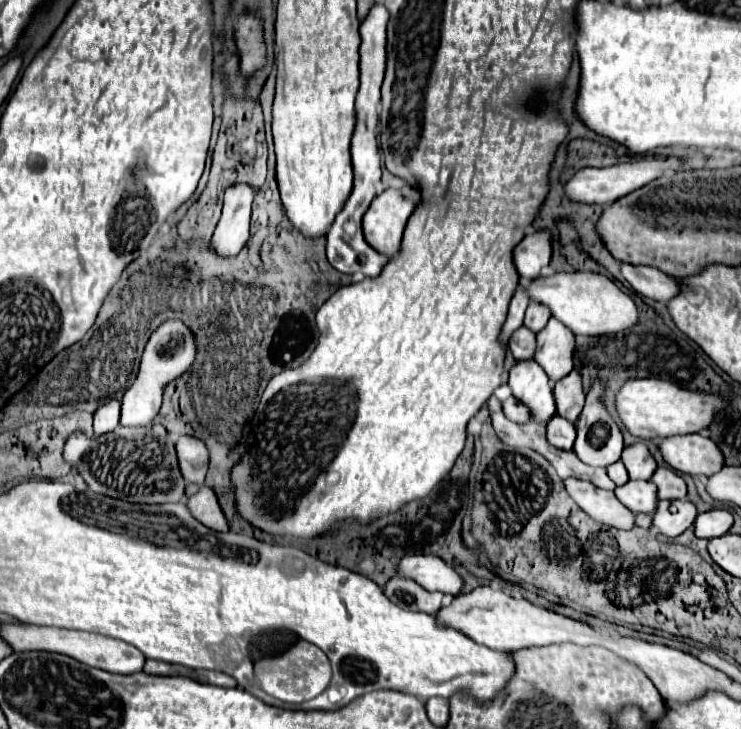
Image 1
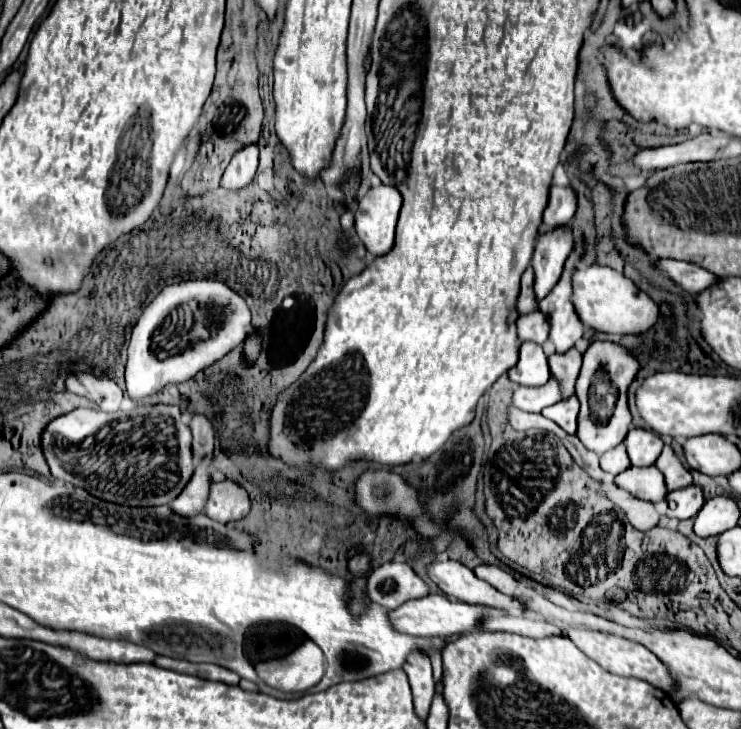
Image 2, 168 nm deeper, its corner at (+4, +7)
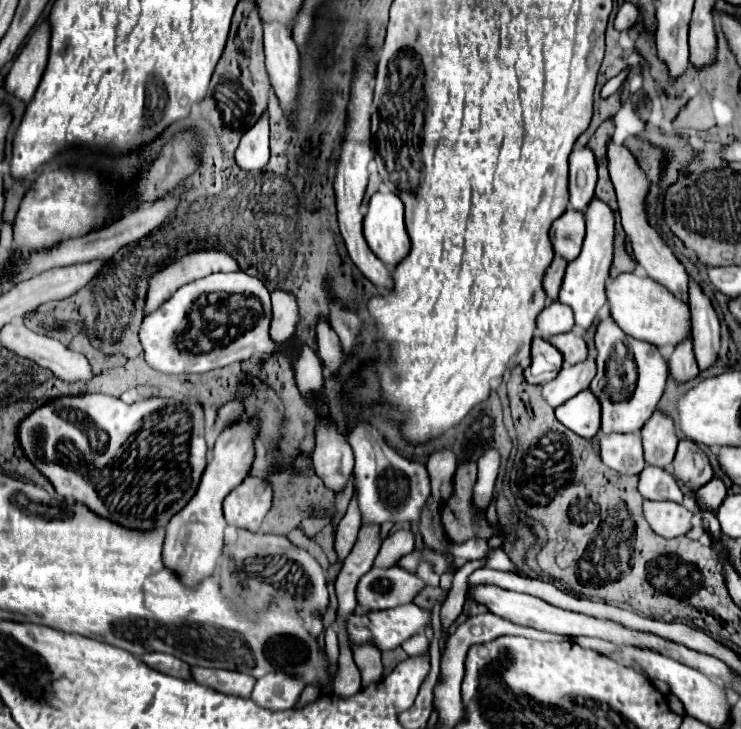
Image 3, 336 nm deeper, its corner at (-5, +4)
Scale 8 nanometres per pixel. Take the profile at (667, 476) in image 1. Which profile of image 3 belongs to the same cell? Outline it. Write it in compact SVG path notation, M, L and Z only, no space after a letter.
M682 439L672 461L672 475L684 491L696 491L698 487L706 485L714 473L708 463L708 457L700 451L700 447L694 441Z

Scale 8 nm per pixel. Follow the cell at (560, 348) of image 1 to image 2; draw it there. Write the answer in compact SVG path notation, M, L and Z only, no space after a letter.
M577 240L573 256L565 262L563 274L559 278L559 284L539 302L539 308L543 314L551 318L551 334L549 340L553 342L557 352L567 352L575 346L575 342L583 336L583 322L579 320L579 314L575 312L573 300L571 300L571 276L575 272L577 260L583 258L583 242Z

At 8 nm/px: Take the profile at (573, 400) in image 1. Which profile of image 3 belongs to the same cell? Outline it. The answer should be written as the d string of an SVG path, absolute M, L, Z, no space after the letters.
M572 331L550 337L548 341L562 353L564 363L568 363L568 365L576 365L576 363L582 363L584 359L588 359L588 349L586 349L584 339Z

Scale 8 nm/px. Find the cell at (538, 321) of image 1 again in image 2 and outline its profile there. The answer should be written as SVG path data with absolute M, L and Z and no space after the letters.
M555 226L537 238L533 268L535 268L535 294L541 300L559 282L563 264L573 250L571 226Z

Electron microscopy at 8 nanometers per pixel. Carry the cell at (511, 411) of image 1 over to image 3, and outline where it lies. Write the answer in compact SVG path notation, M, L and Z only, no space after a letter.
M588 357L586 361L576 363L576 365L564 365L562 371L558 373L558 377L542 387L544 401L548 405L552 405L554 409L564 405L576 393L588 389L594 375L596 375L596 363L592 357Z

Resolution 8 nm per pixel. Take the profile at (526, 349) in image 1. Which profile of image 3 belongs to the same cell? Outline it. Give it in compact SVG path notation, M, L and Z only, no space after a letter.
M558 301L544 307L544 311L536 317L536 329L542 339L548 339L560 333L568 333L572 331L572 327L574 327L572 309L568 309L568 305L558 303Z

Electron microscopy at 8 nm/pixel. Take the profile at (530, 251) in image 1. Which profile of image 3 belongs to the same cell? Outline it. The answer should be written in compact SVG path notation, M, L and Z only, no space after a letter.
M586 147L582 151L572 151L570 155L570 209L584 211L594 199L596 185L596 161L594 153Z

